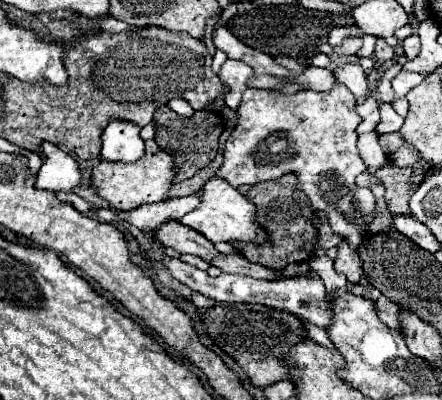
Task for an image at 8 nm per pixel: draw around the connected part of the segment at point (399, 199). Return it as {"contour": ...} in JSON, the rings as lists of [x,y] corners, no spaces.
{"contour":[[[388,161],[384,167],[376,171],[378,181],[386,189],[384,193],[386,205],[394,217],[412,215],[408,207],[408,199],[412,197],[412,191],[416,191],[416,187],[412,187],[412,173],[414,173],[412,167],[398,167],[392,161]]]}

